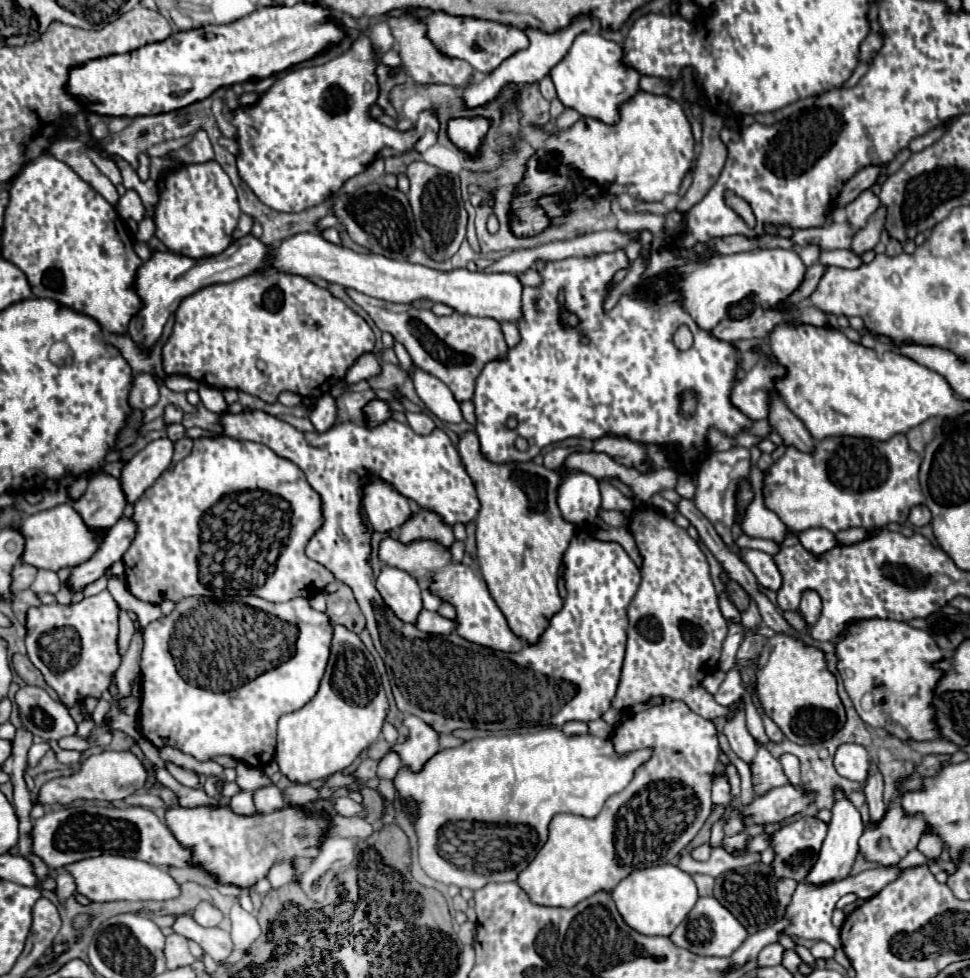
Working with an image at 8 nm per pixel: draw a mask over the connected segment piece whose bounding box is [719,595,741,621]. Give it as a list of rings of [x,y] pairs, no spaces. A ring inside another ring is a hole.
[[[721,595],[721,597],[719,597],[719,609],[721,609],[721,613],[725,615],[725,619],[735,619],[735,621],[741,621],[737,607],[735,607],[735,605],[727,599],[727,595]]]

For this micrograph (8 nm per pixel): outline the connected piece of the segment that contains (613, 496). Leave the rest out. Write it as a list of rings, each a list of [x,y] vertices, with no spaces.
[[[601,481],[601,497],[603,497],[603,507],[611,507],[611,509],[625,509],[627,507],[627,499],[625,495],[613,487],[607,481]]]

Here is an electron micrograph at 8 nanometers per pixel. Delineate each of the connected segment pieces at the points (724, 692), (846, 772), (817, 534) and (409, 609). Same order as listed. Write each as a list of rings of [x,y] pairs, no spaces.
[[[735,671],[727,673],[727,679],[721,683],[719,691],[715,693],[715,701],[719,705],[733,705],[741,695],[745,693],[745,689],[741,687],[741,677]]]
[[[853,743],[841,745],[837,749],[833,763],[835,763],[837,773],[851,781],[863,783],[869,775],[869,753],[861,745],[853,745]]]
[[[809,529],[809,531],[803,531],[799,535],[799,543],[813,555],[821,557],[823,553],[827,553],[829,549],[837,547],[837,539],[831,531],[825,531],[825,529]]]
[[[383,567],[381,575],[377,577],[377,589],[389,609],[405,621],[415,623],[419,613],[423,611],[421,589],[413,575],[401,571],[397,567]]]

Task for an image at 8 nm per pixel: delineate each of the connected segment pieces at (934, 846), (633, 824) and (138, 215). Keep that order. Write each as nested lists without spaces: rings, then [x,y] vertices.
[[[923,835],[923,837],[919,839],[917,849],[919,849],[923,855],[927,855],[929,859],[937,859],[935,855],[941,855],[941,851],[943,851],[941,839],[937,839],[937,835]]]
[[[665,699],[665,703],[641,711],[623,719],[613,731],[613,743],[617,753],[629,753],[635,749],[653,747],[655,755],[641,771],[637,771],[633,783],[625,791],[607,799],[605,807],[595,819],[585,819],[569,813],[555,815],[549,825],[549,839],[529,863],[525,871],[517,877],[517,885],[529,895],[537,905],[545,907],[575,907],[577,903],[589,899],[597,891],[613,891],[615,885],[625,879],[631,871],[673,863],[681,849],[697,835],[697,831],[707,821],[711,803],[711,781],[709,775],[717,767],[719,753],[719,731],[713,721],[695,715],[683,701]]]
[[[127,191],[127,193],[119,199],[117,211],[119,211],[121,217],[129,215],[129,217],[135,219],[135,221],[141,221],[141,219],[145,217],[145,213],[147,213],[145,205],[141,203],[141,199],[139,199],[139,195],[137,195],[135,191]]]

